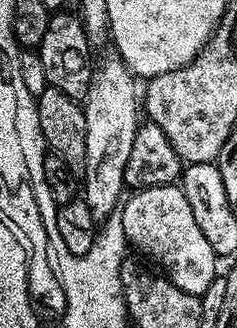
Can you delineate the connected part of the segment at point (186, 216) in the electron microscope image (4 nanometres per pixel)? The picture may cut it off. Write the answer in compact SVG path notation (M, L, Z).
M180 185L156 186L155 188L136 191L129 200L124 201L119 215L121 214L122 235L125 240L149 257L157 260L163 267L168 278L176 287L182 288L183 292L200 297L207 290L208 285L218 277L217 262L219 256L211 248L207 236L195 224L195 216L192 215L191 204L188 204L186 194L182 192Z

